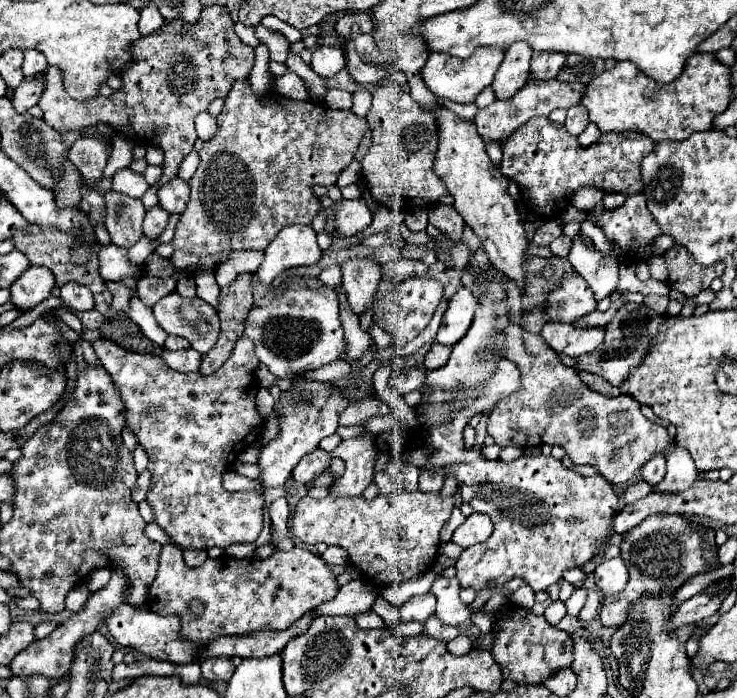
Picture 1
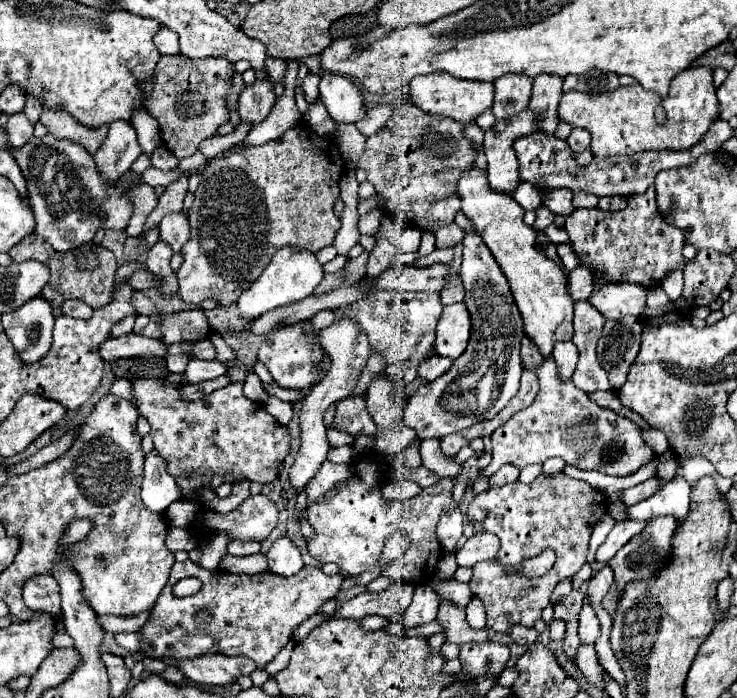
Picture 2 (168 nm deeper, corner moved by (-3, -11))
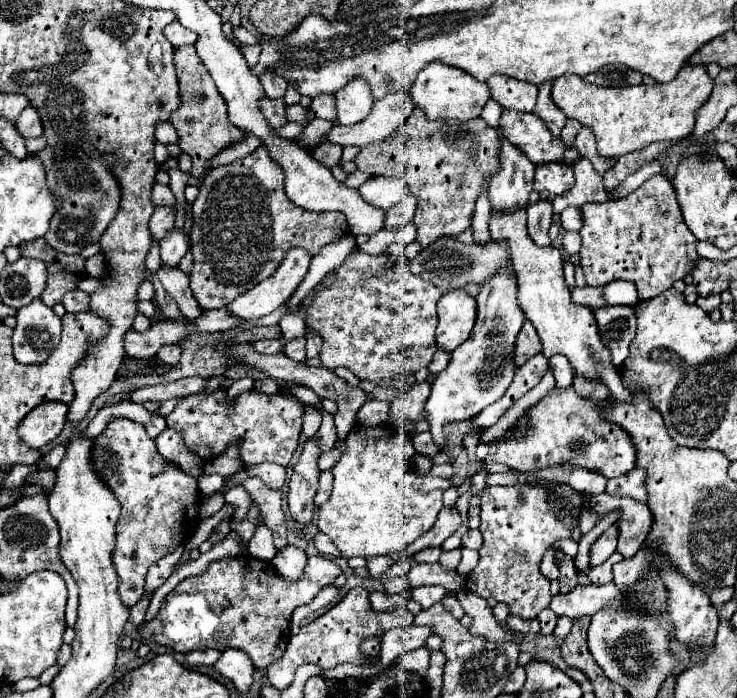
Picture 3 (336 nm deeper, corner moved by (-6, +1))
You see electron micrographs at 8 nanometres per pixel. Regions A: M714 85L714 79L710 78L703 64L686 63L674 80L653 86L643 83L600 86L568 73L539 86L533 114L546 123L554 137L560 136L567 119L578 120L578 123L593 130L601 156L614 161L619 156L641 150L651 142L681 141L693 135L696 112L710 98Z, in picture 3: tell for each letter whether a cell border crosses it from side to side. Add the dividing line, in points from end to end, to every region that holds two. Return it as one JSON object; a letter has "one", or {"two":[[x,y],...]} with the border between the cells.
{"A":{"two":[[552,81],[550,85],[550,98],[567,118]]}}

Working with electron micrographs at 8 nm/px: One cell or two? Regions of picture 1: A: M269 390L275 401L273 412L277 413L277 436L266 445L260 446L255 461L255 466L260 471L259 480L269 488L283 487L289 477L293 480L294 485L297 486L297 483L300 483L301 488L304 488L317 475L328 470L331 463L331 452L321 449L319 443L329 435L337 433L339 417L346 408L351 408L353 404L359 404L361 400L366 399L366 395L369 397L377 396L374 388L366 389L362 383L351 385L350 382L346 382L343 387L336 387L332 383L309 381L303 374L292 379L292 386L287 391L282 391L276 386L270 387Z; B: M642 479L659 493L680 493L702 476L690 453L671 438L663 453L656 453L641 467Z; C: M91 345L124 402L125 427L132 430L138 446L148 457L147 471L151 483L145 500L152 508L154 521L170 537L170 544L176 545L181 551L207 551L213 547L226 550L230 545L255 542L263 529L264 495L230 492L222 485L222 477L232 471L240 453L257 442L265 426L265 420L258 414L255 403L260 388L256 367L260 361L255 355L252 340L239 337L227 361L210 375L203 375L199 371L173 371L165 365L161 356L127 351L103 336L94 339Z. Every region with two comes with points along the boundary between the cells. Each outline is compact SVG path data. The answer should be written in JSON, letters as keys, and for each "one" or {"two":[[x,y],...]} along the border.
{"A":{"two":[[318,447],[308,452],[293,467],[290,476]]},"B":{"two":[[663,453],[666,469],[663,477],[653,486]]},"C":"one"}

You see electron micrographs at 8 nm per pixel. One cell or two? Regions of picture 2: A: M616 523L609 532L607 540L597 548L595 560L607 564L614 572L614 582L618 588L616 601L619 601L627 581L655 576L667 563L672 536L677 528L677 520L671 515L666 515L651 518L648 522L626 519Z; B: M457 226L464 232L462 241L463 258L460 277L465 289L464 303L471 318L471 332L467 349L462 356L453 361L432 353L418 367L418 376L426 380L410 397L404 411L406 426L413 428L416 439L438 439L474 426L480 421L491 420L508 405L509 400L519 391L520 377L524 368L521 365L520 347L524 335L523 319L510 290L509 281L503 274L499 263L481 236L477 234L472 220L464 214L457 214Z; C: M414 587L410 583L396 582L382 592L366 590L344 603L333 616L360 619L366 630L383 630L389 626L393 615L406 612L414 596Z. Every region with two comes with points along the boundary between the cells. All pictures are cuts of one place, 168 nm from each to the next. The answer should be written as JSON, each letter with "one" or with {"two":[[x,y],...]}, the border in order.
{"A":{"two":[[646,522],[642,530],[635,534],[607,562],[608,564]]},"B":{"two":[[454,361],[443,373],[427,383]]},"C":{"two":[[360,619],[365,615],[371,614],[381,615],[389,619]]}}

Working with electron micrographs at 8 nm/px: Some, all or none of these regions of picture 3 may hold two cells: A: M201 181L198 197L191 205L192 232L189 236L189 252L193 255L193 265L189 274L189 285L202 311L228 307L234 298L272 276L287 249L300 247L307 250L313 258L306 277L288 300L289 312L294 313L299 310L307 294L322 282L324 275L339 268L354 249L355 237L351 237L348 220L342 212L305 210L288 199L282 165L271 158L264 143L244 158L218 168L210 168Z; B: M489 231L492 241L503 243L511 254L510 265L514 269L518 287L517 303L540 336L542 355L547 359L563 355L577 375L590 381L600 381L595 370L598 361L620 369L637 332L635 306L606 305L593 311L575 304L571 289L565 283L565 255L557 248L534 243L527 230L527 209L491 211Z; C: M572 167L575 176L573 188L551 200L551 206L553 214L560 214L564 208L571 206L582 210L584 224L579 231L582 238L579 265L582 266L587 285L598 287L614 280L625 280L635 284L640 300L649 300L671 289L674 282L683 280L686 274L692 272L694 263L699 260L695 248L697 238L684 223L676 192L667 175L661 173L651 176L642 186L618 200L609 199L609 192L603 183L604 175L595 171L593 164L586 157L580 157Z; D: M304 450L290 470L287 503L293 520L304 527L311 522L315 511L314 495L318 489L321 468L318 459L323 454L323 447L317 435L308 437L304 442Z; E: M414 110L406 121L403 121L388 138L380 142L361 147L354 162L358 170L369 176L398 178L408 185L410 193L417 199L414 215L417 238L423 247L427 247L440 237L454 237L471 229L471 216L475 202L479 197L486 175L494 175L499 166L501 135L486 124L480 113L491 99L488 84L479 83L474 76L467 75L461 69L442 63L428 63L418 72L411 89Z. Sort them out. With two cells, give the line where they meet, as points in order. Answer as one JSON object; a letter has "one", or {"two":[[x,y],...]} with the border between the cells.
{"A":{"two":[[349,234],[343,235],[336,241],[327,243],[313,257]]},"B":{"two":[[593,311],[593,318],[599,337],[609,352],[611,363]]},"C":{"two":[[609,199],[584,203],[580,207]]},"D":"one","E":{"two":[[415,107],[419,107],[430,119],[470,119],[476,116],[479,117]]}}

